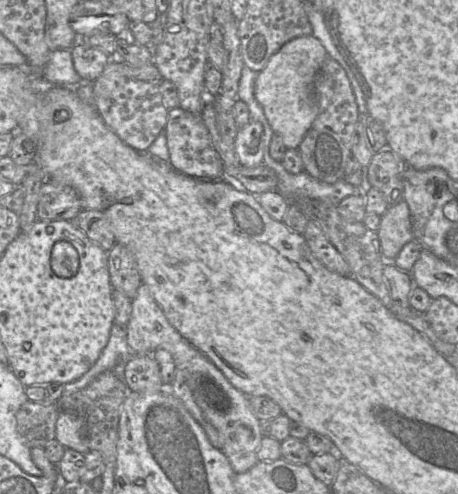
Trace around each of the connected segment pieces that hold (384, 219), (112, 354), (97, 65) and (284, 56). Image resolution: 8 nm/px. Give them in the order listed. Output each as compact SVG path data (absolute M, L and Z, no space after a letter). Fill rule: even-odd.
M405 200L390 205L380 219L377 235L381 252L387 262L392 262L403 246L413 240L409 206Z
M114 324L109 341L96 363L81 378L65 384L62 396L85 388L104 372L111 372L120 380L125 381L125 367L132 355L127 344L126 327Z
M75 43L70 49L73 65L83 82L94 82L112 57L98 48Z
M312 35L298 36L282 45L255 79L254 96L273 132L281 136L287 149L299 147L317 116L314 81L327 57L317 38Z

